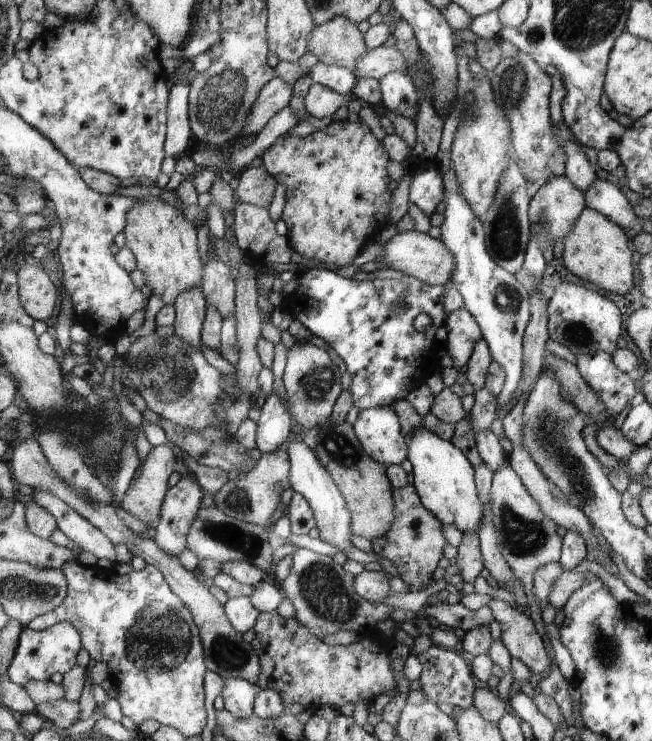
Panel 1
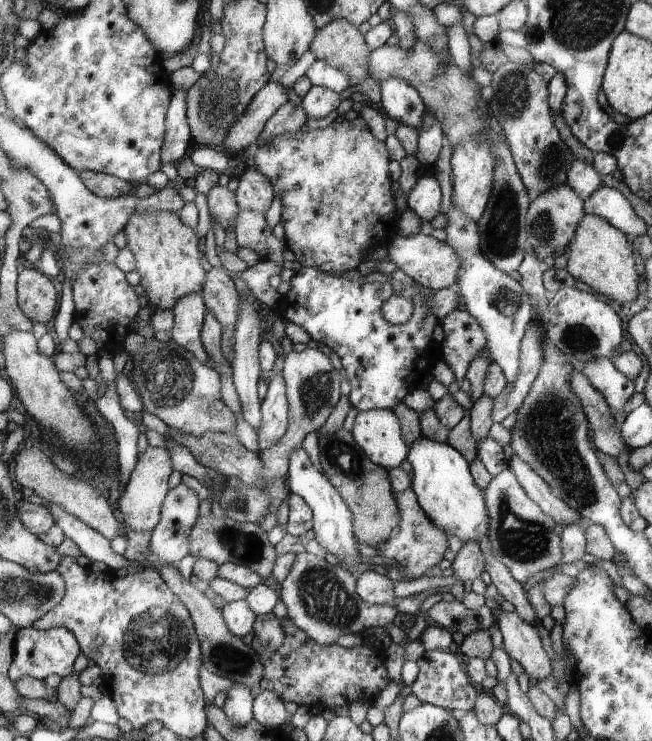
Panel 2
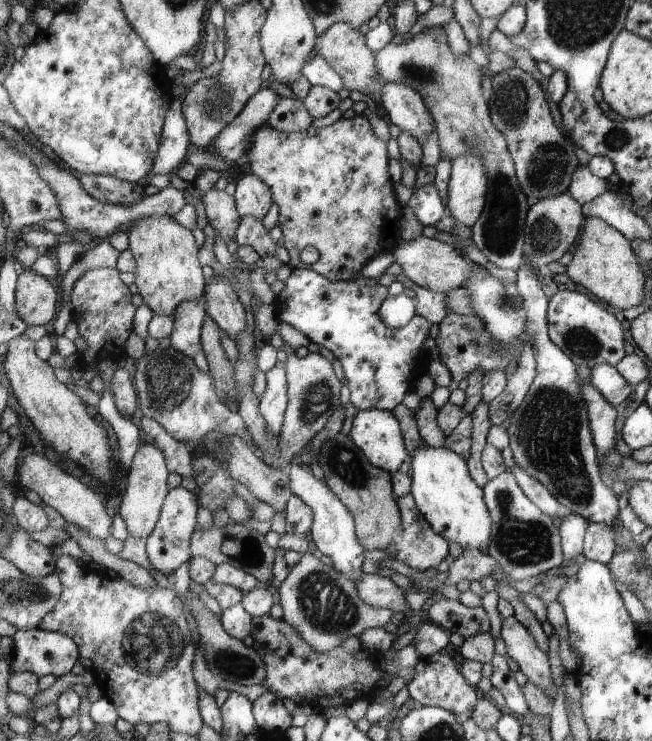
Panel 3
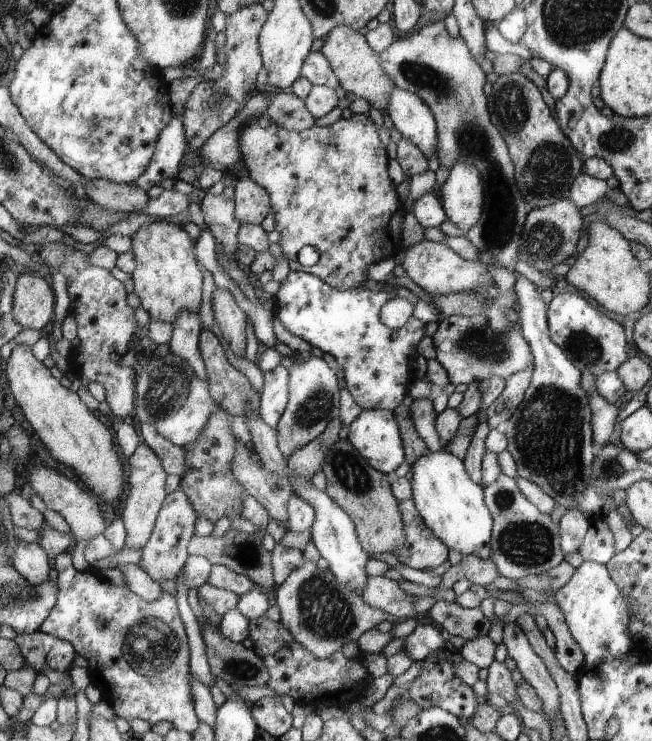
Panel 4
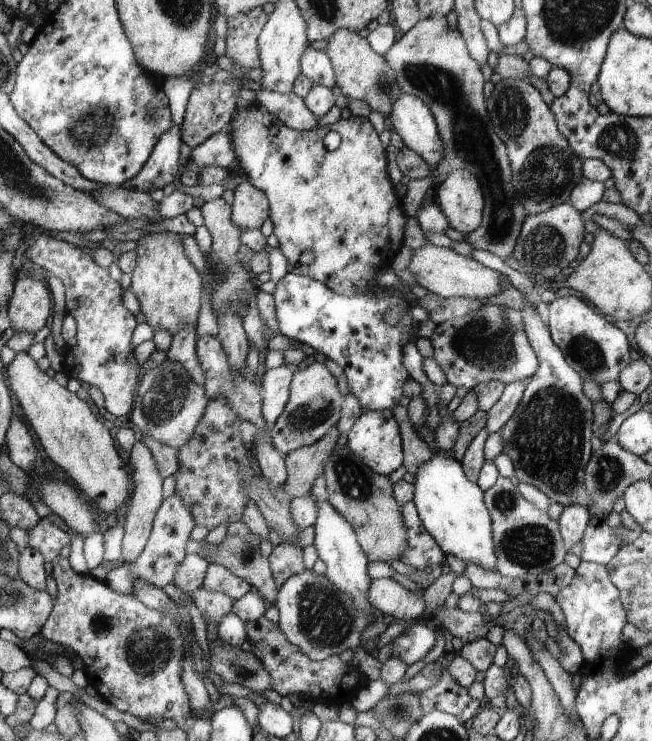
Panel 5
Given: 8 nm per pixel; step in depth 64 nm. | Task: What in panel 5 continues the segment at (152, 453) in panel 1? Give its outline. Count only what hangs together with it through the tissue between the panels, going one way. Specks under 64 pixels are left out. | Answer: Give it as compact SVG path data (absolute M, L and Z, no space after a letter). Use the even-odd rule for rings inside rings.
M142 438L134 444L134 448L127 455L132 466L132 482L135 482L135 490L132 492L132 498L128 502L128 510L126 516L121 519L121 525L124 528L124 540L122 544L122 555L120 556L121 563L134 563L138 556L142 553L146 542L150 537L154 518L160 504L164 501L162 474L158 472L156 460L148 446L142 442Z

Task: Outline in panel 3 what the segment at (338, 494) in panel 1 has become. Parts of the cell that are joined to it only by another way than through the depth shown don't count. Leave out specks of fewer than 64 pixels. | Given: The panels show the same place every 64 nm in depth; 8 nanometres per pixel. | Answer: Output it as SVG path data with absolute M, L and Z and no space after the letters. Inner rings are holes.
M290 462L284 466L284 471L289 476L291 494L299 496L312 509L313 523L310 536L312 536L312 542L315 543L315 548L332 560L332 566L344 578L356 585L365 574L362 571L362 564L366 558L363 545L355 530L355 519L351 511L344 506L343 502L340 502L326 482L320 482L318 478L314 477L310 467Z

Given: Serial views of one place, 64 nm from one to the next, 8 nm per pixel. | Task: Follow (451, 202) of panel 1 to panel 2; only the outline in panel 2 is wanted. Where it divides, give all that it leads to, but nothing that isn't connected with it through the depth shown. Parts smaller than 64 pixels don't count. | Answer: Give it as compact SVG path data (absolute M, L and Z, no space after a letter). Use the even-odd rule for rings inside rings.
M453 205L453 210L448 214L449 222L446 226L447 239L445 240L461 258L460 278L456 282L460 296L464 299L467 311L473 315L481 324L487 335L488 354L492 356L493 362L498 364L503 370L507 382L511 383L516 380L520 368L520 351L521 340L524 338L525 332L532 321L532 307L529 296L525 294L521 284L511 278L508 273L498 270L481 251L479 230L477 224L471 221L458 207Z

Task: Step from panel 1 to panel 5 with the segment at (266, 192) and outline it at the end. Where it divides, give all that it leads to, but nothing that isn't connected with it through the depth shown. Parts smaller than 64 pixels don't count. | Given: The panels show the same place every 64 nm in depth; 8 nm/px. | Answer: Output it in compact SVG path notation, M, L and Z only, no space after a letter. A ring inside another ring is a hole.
M248 180L242 182L234 190L232 222L240 231L261 228L268 218L268 200L267 195Z

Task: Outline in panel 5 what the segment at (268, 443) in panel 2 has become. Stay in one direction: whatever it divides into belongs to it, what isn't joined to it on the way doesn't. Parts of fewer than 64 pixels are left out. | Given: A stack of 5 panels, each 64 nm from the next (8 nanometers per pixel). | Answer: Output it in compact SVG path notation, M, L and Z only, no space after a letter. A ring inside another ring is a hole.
M280 366L268 369L262 376L261 396L262 396L262 418L266 422L267 428L272 428L276 420L284 411L290 395L290 382L294 370L288 366Z

